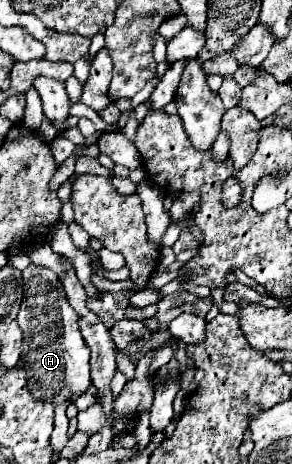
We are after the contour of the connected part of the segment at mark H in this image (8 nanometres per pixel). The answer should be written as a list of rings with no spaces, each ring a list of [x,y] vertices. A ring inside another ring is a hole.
[[[28,265],[22,271],[24,279],[24,299],[18,313],[20,329],[24,333],[24,355],[22,363],[28,373],[28,385],[40,393],[40,397],[50,399],[60,405],[76,395],[86,393],[92,385],[90,379],[90,349],[78,327],[78,313],[70,307],[58,275],[46,267]]]

